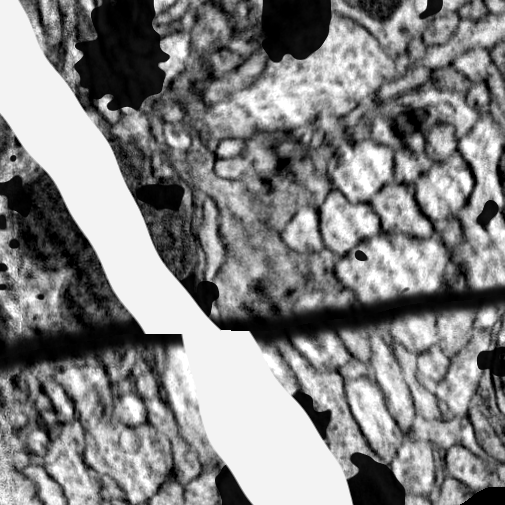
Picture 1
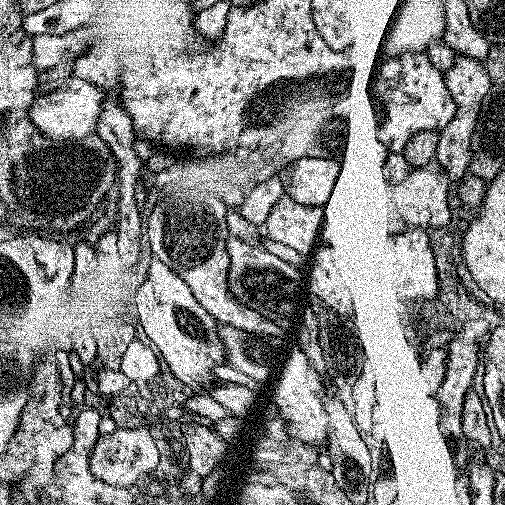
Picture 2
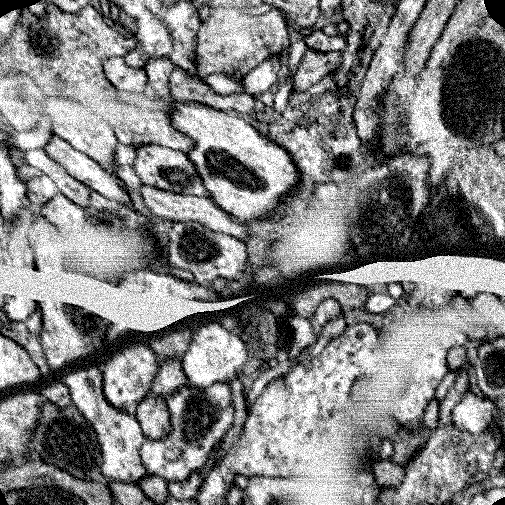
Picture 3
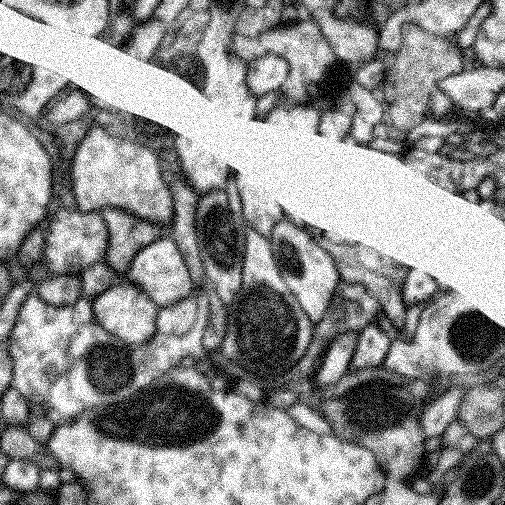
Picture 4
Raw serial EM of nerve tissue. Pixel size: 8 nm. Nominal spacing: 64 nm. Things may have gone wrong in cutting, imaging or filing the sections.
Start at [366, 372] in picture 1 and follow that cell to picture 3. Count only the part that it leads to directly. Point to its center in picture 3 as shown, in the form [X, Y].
[121, 155]

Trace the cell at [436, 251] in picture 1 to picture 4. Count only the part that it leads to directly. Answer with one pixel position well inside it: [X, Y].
[111, 169]

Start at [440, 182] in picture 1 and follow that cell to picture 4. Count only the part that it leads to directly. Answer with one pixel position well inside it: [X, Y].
[74, 240]

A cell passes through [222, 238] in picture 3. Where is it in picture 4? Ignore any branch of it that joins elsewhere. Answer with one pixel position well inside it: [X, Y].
[221, 234]

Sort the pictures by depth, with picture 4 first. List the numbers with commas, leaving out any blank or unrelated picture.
4, 2, 3, 1

